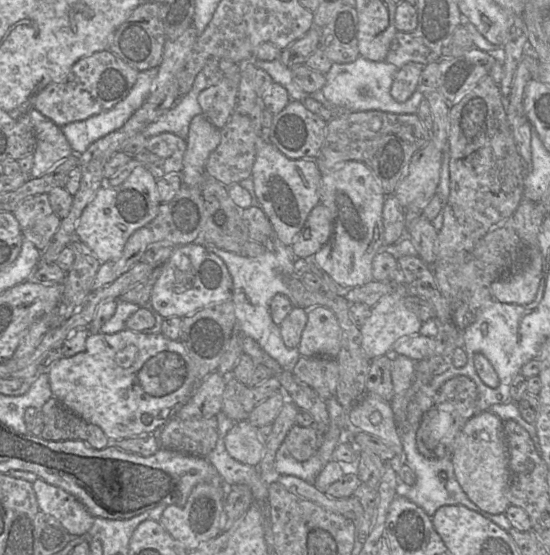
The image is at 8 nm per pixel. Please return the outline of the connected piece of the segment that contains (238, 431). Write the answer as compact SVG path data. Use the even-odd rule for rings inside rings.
M247 421L235 422L224 438L229 455L250 466L258 466L264 455L263 435L259 427Z

